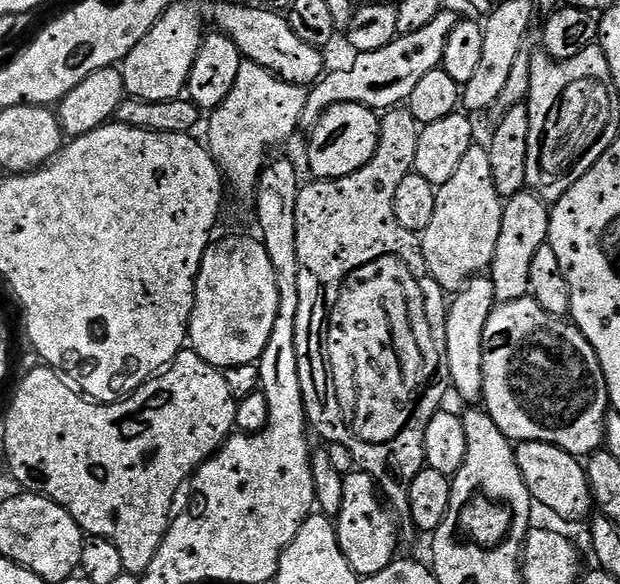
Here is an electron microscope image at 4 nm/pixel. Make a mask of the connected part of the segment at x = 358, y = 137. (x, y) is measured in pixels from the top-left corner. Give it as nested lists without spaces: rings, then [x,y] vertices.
[[[339,103],[330,109],[311,128],[308,139],[308,167],[313,171],[316,179],[341,179],[358,169],[362,169],[374,157],[376,146],[380,144],[380,119],[377,112],[370,107],[363,107],[357,103]]]

